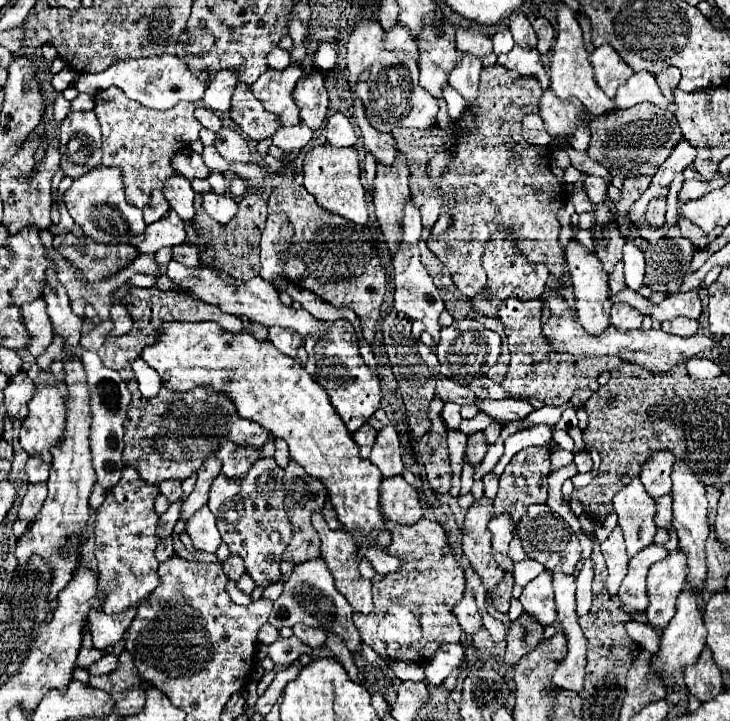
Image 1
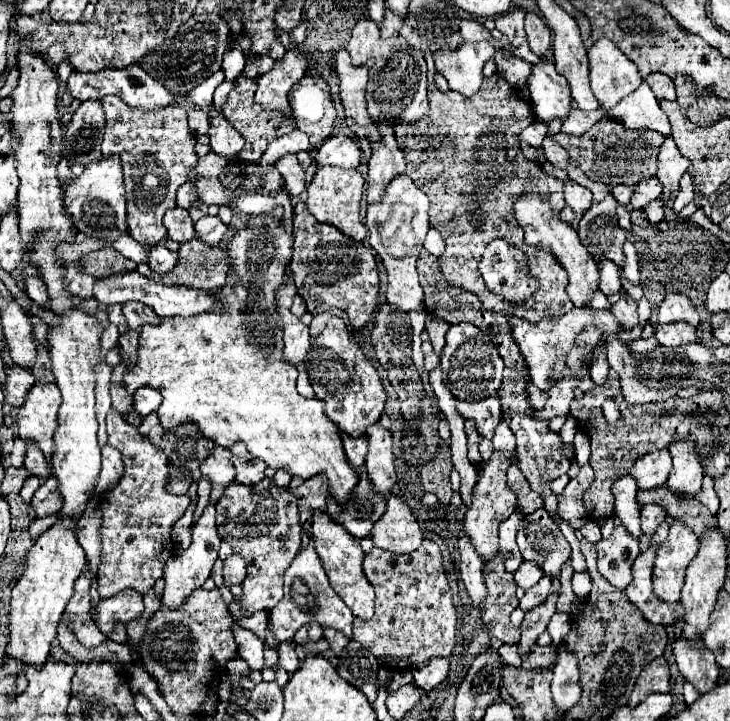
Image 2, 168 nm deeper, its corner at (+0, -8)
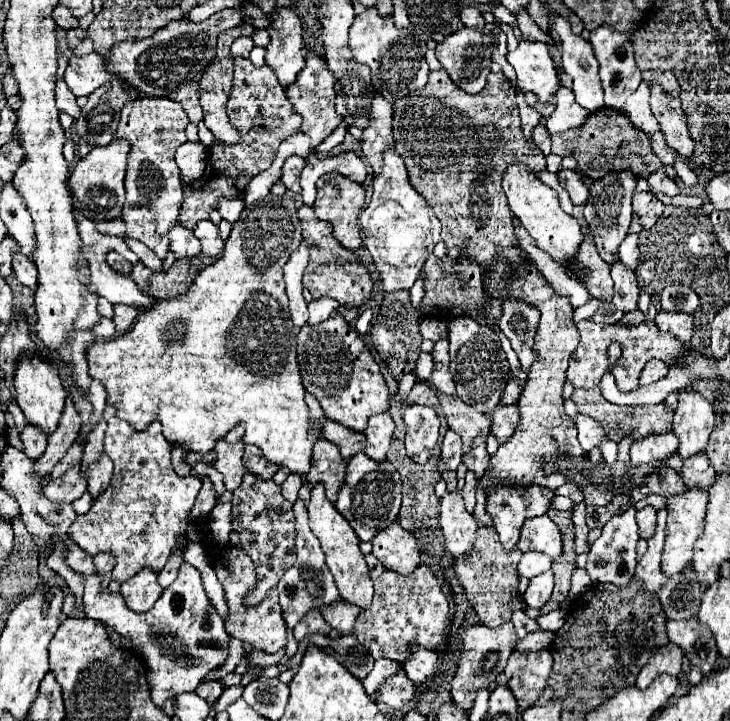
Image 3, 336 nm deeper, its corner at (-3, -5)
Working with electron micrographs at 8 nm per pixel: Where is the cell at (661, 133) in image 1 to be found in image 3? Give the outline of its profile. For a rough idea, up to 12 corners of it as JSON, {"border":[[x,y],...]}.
{"border":[[617,109],[551,135],[589,179],[615,169],[649,177],[663,167],[649,135]]}

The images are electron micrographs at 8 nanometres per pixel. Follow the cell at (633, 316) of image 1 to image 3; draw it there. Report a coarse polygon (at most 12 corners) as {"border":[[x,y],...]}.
{"border":[[621,261],[611,265],[613,305],[637,309],[639,285]]}

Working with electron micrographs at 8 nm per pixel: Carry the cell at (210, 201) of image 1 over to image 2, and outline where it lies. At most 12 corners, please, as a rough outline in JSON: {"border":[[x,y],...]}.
{"border":[[218,216],[194,224],[198,240],[216,246],[228,232]]}

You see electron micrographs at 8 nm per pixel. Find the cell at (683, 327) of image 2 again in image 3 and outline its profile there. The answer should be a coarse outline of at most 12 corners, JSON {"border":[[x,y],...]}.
{"border":[[659,311],[655,325],[683,345],[693,335],[693,315]]}

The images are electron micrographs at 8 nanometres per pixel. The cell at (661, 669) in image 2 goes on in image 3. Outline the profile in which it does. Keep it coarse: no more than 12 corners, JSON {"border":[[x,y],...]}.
{"border":[[667,643],[651,655],[635,685],[643,691],[659,675],[681,673],[683,653]]}

